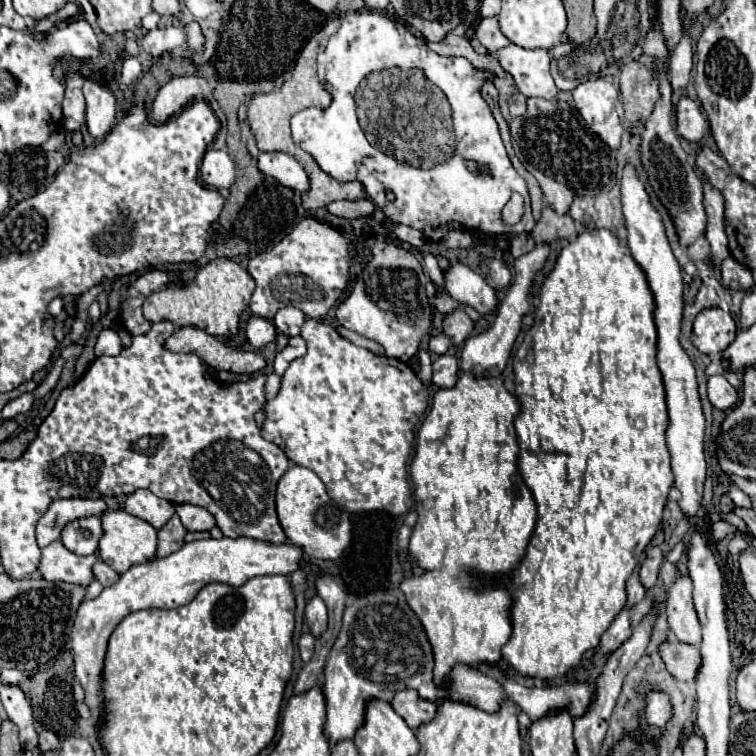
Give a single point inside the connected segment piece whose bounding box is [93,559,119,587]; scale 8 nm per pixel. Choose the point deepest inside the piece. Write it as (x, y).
(103, 573)

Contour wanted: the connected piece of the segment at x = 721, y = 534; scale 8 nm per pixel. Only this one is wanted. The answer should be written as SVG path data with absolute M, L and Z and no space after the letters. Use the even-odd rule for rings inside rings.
M717 521L717 523L713 525L711 533L713 533L715 539L725 539L725 537L729 535L729 529L735 529L735 533L739 533L739 529L737 529L735 525L731 525L729 521Z

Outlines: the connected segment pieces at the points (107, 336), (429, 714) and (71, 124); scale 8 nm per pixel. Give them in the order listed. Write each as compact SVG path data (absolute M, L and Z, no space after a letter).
M103 329L99 339L97 339L97 345L95 345L95 355L101 357L101 355L109 355L109 357L115 357L121 353L121 339L119 335L113 331L113 329Z
M415 689L397 691L391 705L407 721L407 725L411 725L411 729L417 729L419 725L431 721L437 711L437 703L419 697Z
M79 73L65 75L65 99L63 99L63 129L65 131L79 131L85 123L85 99L81 93L83 77Z

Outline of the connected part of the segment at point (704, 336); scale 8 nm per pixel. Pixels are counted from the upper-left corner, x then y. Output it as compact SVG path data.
M703 309L693 323L693 345L705 353L723 353L727 349L727 345L731 345L731 341L735 341L737 335L737 325L733 321L733 317L719 309Z

